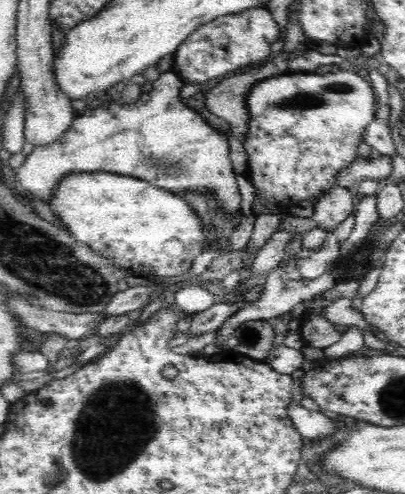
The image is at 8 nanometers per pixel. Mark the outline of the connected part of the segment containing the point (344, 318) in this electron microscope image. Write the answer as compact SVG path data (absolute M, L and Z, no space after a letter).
M341 296L331 301L325 309L322 310L322 317L335 325L355 325L364 329L365 333L373 334L383 342L389 342L386 334L382 334L378 329L373 328L363 317L362 314L351 308L351 299Z

